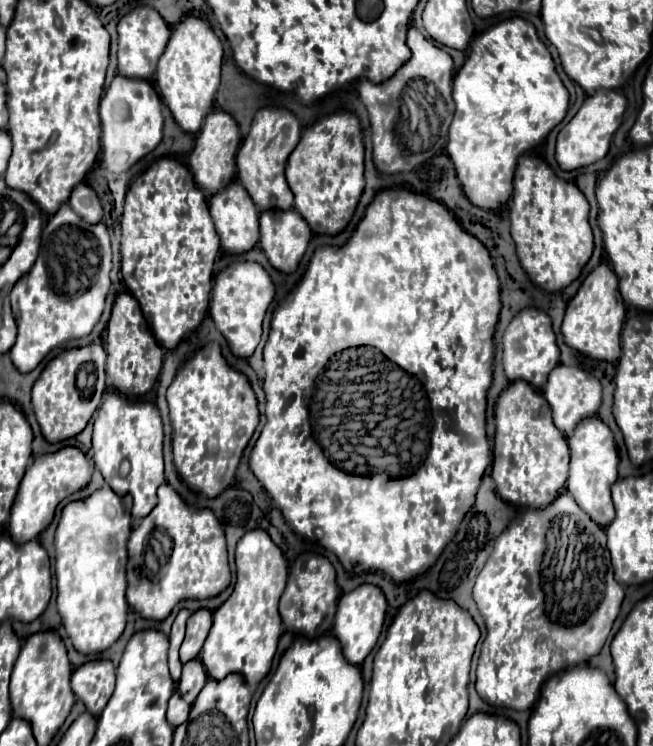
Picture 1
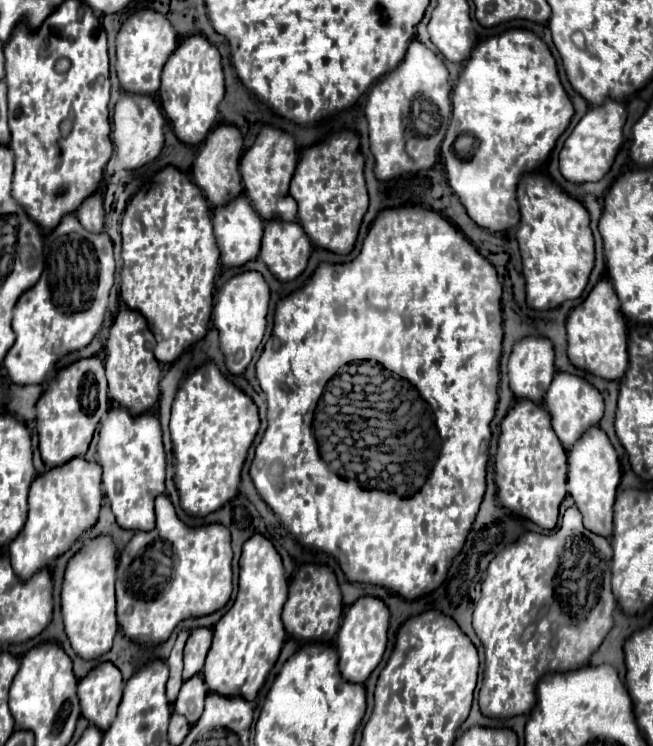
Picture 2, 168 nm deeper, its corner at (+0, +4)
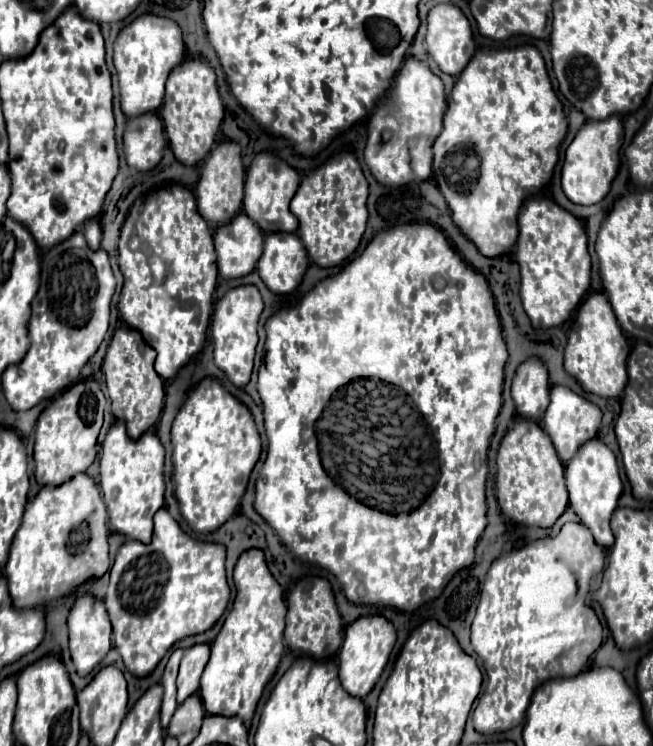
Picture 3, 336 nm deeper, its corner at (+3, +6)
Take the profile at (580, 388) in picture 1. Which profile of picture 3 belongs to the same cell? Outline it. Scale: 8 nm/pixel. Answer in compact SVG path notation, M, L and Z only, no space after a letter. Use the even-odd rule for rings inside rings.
M565 386L551 388L551 404L545 412L541 426L549 434L553 446L557 450L557 456L563 464L567 464L585 442L589 442L597 436L599 424L601 424L601 410L595 404L591 404L589 400L585 400L583 396L575 394L573 390L565 388Z

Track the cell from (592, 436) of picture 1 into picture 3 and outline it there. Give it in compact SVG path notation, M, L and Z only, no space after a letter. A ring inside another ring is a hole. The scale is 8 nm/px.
M597 438L589 440L585 446L581 446L575 458L565 466L565 480L569 490L569 506L581 518L581 524L585 524L591 530L595 542L601 548L611 548L615 540L609 528L609 520L613 510L617 510L619 506L619 496L623 490L615 454L601 440Z

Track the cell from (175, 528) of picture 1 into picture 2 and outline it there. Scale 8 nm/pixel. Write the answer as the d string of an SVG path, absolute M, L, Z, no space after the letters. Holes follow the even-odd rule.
M160 494L156 498L156 526L150 532L136 532L132 540L120 554L118 578L116 578L116 600L118 600L118 622L124 634L132 640L144 644L164 642L174 626L190 616L204 616L220 610L232 594L232 548L230 532L224 524L206 524L206 526L188 526L184 524L170 498Z

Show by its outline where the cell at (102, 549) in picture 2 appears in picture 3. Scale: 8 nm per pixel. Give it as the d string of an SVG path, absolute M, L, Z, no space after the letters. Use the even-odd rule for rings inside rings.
M77 596L69 612L69 648L79 676L87 676L105 658L111 648L111 622L103 600L95 600L93 596Z

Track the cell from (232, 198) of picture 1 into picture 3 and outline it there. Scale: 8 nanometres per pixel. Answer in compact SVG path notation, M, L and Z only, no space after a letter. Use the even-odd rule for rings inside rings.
M241 212L215 232L219 276L225 280L247 276L255 270L263 250L263 232Z

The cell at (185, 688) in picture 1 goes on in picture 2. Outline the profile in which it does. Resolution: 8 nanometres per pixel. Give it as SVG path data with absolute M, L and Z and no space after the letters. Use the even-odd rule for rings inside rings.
M196 674L196 676L188 678L182 684L180 694L178 694L176 702L174 702L174 710L178 714L186 716L190 724L194 724L200 718L202 710L204 710L206 694L208 694L208 686L204 684L204 678L200 674Z

